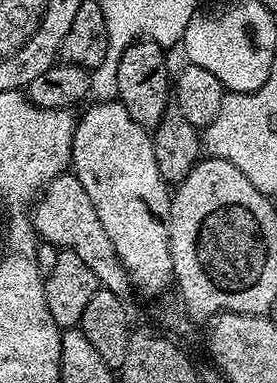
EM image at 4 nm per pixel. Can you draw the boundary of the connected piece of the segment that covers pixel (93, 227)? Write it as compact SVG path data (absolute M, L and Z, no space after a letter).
M65 173L54 177L44 188L42 194L35 200L34 210L32 211L32 224L36 227L36 234L45 243L52 243L54 247L61 251L73 251L82 257L82 262L98 277L103 290L114 293L118 298L127 300L128 294L134 291L132 281L128 277L128 270L122 265L114 245L110 241L110 236L106 234L106 229L102 221L98 221L98 209L94 209L94 201L86 189L82 189L82 181L74 173Z

